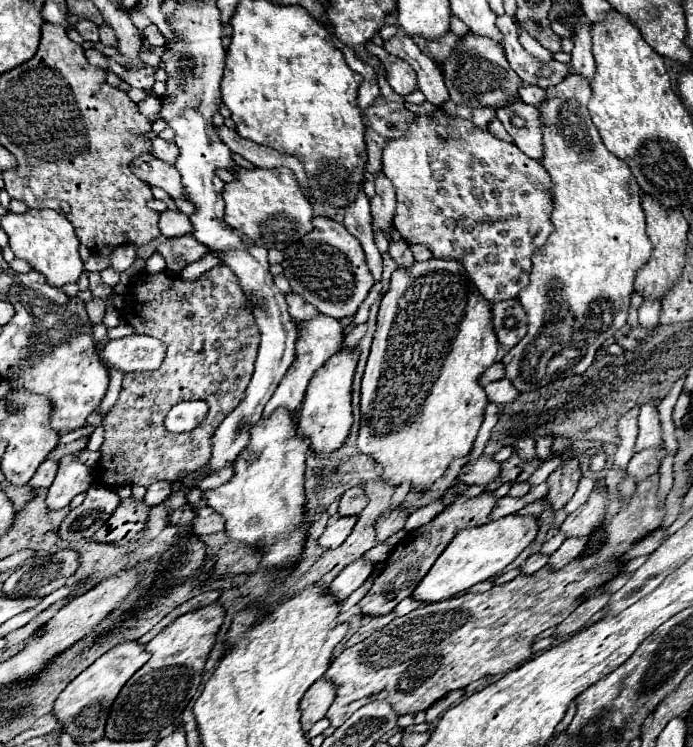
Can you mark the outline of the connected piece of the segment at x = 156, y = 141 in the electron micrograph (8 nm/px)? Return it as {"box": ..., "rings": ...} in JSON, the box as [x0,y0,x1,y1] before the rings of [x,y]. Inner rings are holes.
{"box":[150,136,178,164],"rings":[[[156,136],[156,138],[150,140],[150,144],[152,144],[154,156],[158,156],[162,162],[166,162],[166,164],[174,164],[176,162],[176,158],[178,158],[178,146],[174,142],[166,142],[160,136]]]}

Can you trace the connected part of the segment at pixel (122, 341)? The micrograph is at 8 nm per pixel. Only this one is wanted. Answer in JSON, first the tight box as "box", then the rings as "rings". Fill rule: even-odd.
{"box":[100,334,166,374],"rings":[[[132,334],[110,340],[100,356],[106,366],[120,368],[124,374],[136,370],[156,370],[166,356],[166,346],[158,338]]]}

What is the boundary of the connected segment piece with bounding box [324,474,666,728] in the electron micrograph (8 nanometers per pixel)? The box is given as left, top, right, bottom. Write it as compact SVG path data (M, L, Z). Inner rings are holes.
M660 474L644 478L636 484L636 492L628 500L624 500L620 496L620 510L610 520L604 522L604 526L606 526L604 538L602 538L602 546L598 550L586 548L582 552L582 556L578 556L576 560L572 560L570 564L566 564L560 570L552 570L550 566L544 566L530 576L520 574L514 580L500 584L500 586L492 586L488 592L482 592L482 594L470 596L469 593L465 593L458 598L450 598L446 602L436 602L434 606L430 606L430 604L420 606L402 618L394 618L390 624L376 630L374 634L364 638L360 644L346 648L330 664L330 668L324 674L336 686L336 698L326 712L330 726L340 728L360 706L364 706L372 700L390 702L390 706L396 710L396 714L412 714L412 712L428 710L436 700L440 700L448 692L466 688L468 684L472 684L484 676L496 676L500 672L506 674L508 670L512 670L514 666L518 666L520 662L530 658L530 654L532 654L530 648L534 644L534 638L540 632L544 632L546 628L556 626L564 618L568 618L576 610L576 606L582 602L584 592L604 586L608 580L612 580L614 576L618 576L622 572L622 568L608 568L608 562L622 560L624 554L636 546L636 542L640 542L644 536L654 532L656 528L660 528L666 512L664 512L664 500L660 500L654 494L658 490L658 480L660 480ZM414 632L422 632L422 638L414 638ZM420 692L422 692L422 698L414 698Z

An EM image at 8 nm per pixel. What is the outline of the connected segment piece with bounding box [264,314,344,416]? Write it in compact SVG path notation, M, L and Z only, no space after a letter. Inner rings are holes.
M314 316L312 320L298 320L298 340L296 340L296 360L292 362L290 370L286 372L286 376L282 378L282 382L278 384L278 390L274 392L274 396L270 398L270 402L266 404L264 408L264 416L272 414L276 408L284 406L292 412L300 410L300 404L302 404L302 398L306 394L306 388L308 388L308 382L310 378L314 376L314 372L332 356L336 354L340 348L342 348L342 324L330 316Z

